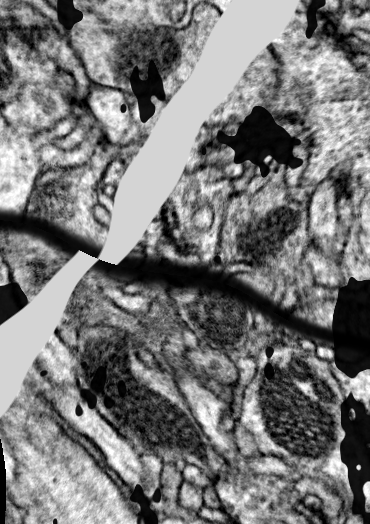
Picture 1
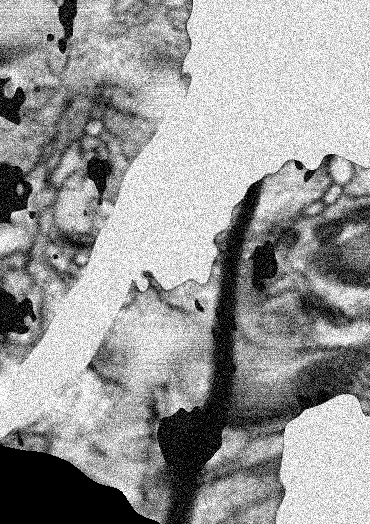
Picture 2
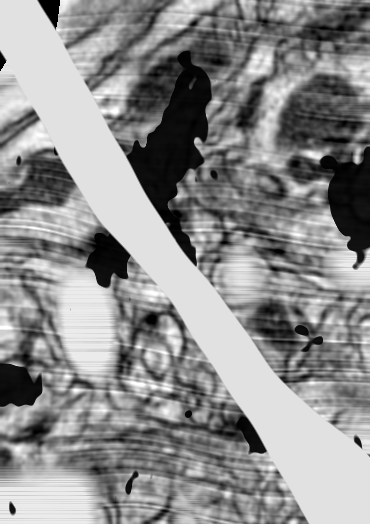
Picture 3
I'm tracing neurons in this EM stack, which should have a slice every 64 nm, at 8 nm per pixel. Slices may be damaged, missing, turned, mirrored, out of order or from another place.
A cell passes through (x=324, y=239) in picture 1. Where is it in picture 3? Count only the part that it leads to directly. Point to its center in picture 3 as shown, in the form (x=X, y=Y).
(x=334, y=331)

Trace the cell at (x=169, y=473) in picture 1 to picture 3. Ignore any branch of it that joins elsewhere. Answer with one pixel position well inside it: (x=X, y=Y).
(x=230, y=13)

